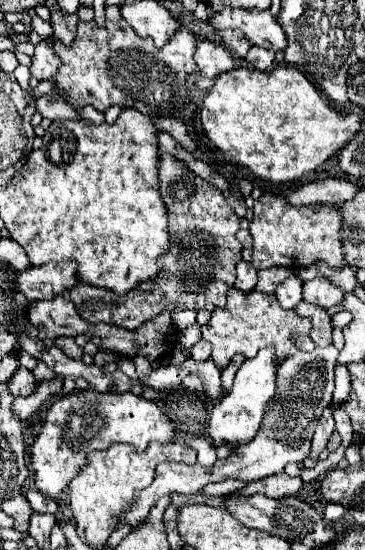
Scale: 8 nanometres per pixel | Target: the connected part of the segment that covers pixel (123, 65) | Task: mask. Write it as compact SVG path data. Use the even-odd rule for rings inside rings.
M33 16L31 28L41 38L51 37L54 50L61 58L57 74L51 80L39 82L33 92L35 98L53 92L71 106L93 106L99 112L111 106L127 106L151 116L181 116L189 108L189 90L185 84L187 76L195 74L199 68L193 60L197 40L185 26L161 48L155 48L153 40L135 36L123 20L107 22L103 28L95 26L95 22L79 22L77 36L69 48L55 38L51 24L43 22L39 16Z

